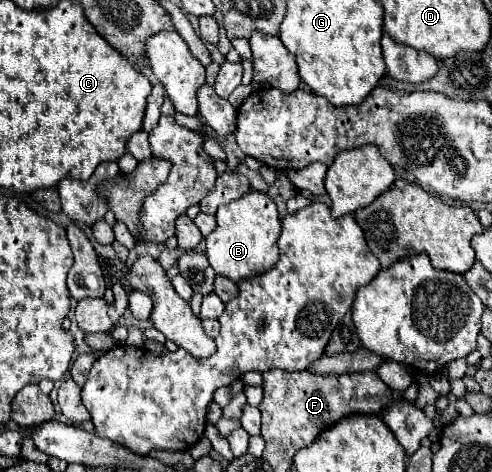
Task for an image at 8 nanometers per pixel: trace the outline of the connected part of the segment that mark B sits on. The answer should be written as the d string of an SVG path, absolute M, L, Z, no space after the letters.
M258 191L246 193L242 199L222 205L216 213L218 227L206 237L206 255L214 271L222 277L240 283L268 271L280 257L278 237L280 237L280 219L276 203Z

